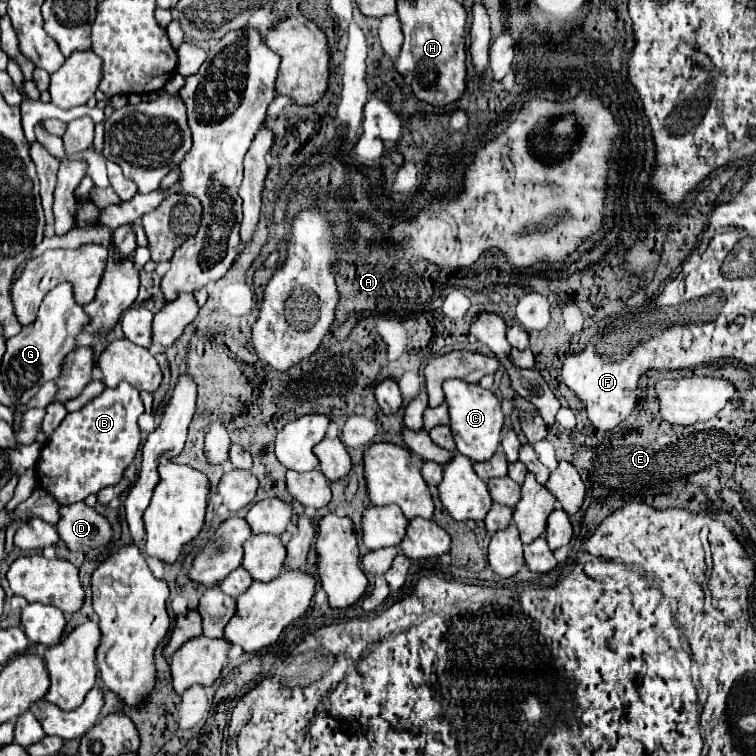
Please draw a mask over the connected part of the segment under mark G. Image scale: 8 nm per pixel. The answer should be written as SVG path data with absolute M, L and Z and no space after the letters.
M59 284L43 298L37 320L7 340L7 352L1 362L1 380L15 404L25 404L45 382L59 376L63 358L75 348L75 336L83 332L85 324L87 314L75 304L71 284Z

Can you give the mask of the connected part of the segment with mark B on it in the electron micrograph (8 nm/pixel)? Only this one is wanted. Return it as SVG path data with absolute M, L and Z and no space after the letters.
M119 382L117 388L107 388L93 400L89 400L81 410L71 412L57 426L57 430L47 438L41 448L41 458L35 466L37 482L45 488L59 504L73 504L85 500L89 494L97 494L101 488L113 486L123 478L125 468L133 462L137 448L141 444L141 434L137 428L137 418L143 414L143 402L139 390L127 382Z

